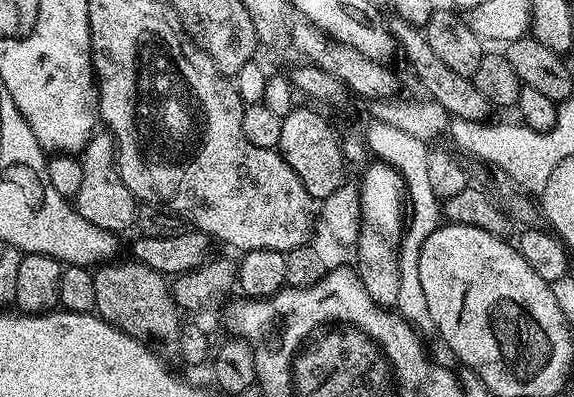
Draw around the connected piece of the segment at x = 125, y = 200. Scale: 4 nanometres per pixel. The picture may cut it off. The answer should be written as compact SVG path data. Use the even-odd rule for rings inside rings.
M106 131L95 132L82 146L80 160L84 167L84 180L80 182L80 191L72 199L74 208L88 223L109 233L122 235L126 228L134 225L136 198L118 174L114 138Z

